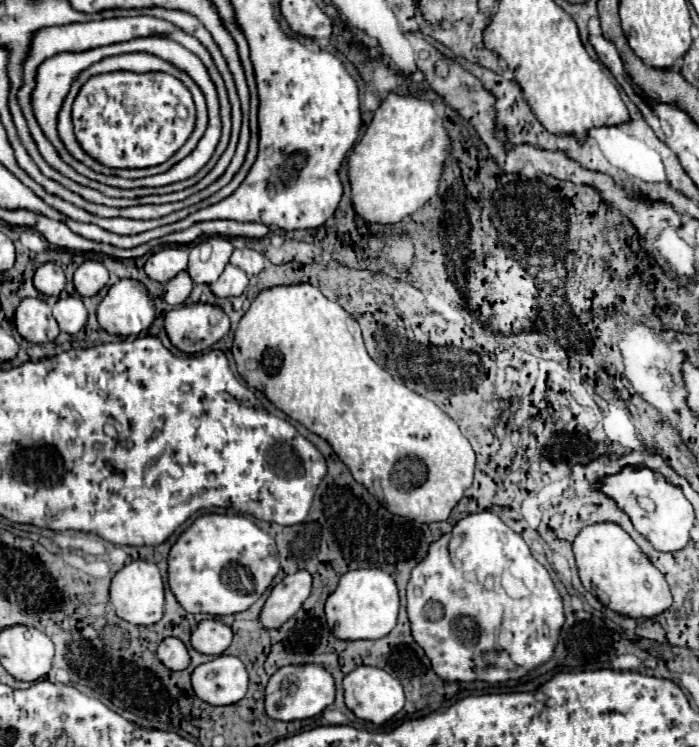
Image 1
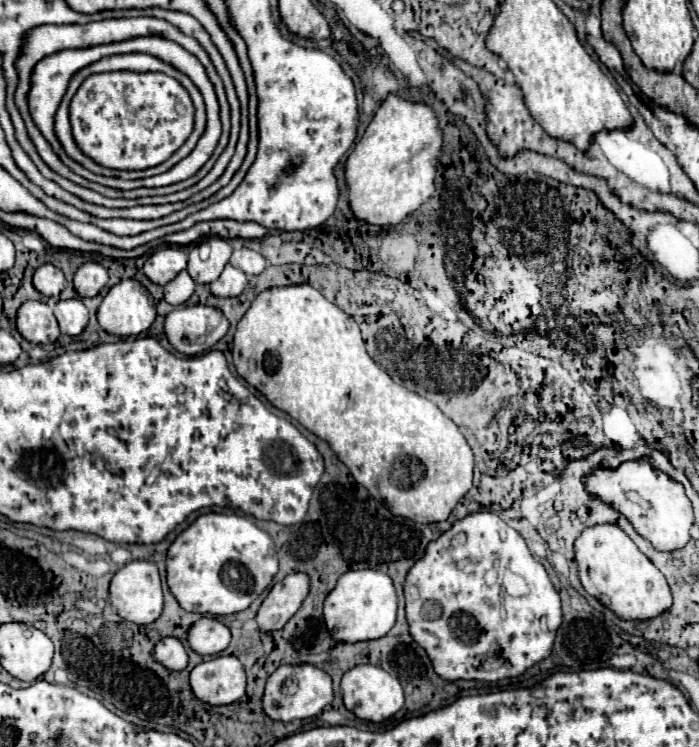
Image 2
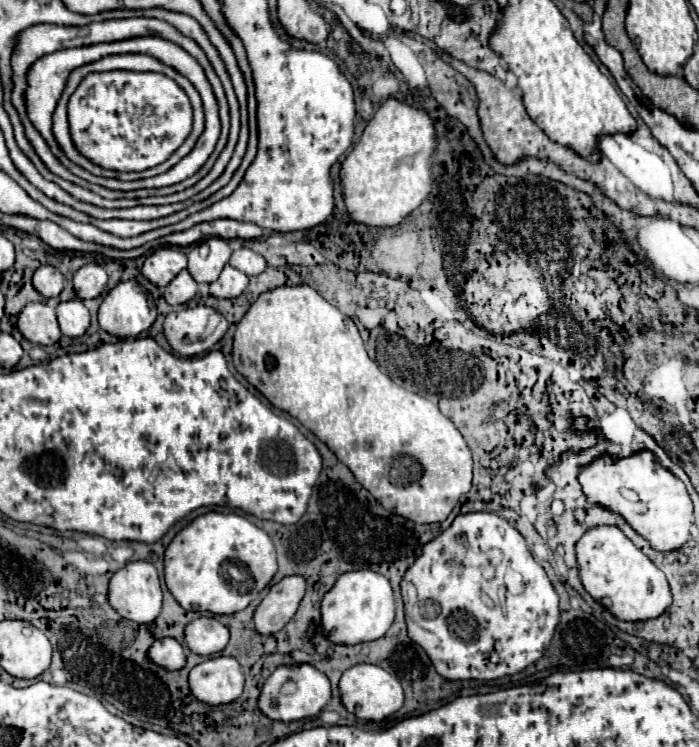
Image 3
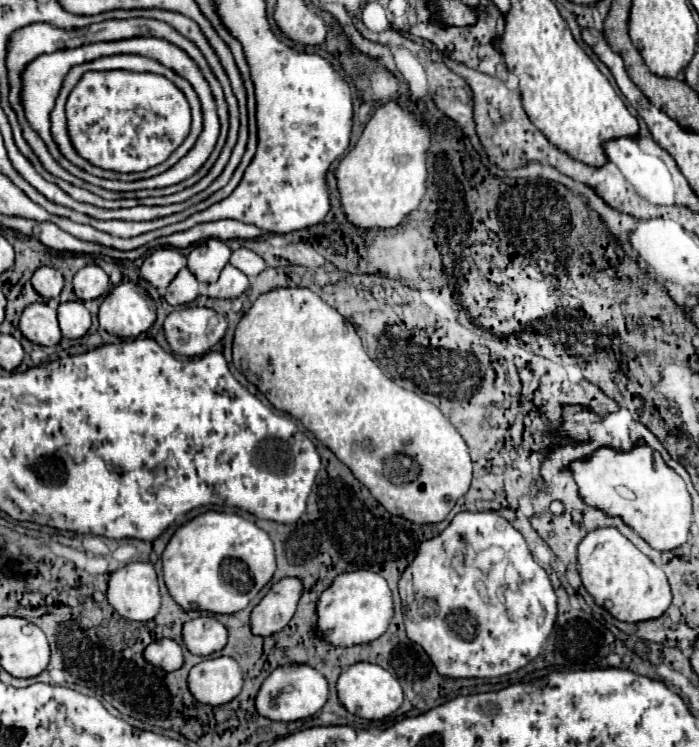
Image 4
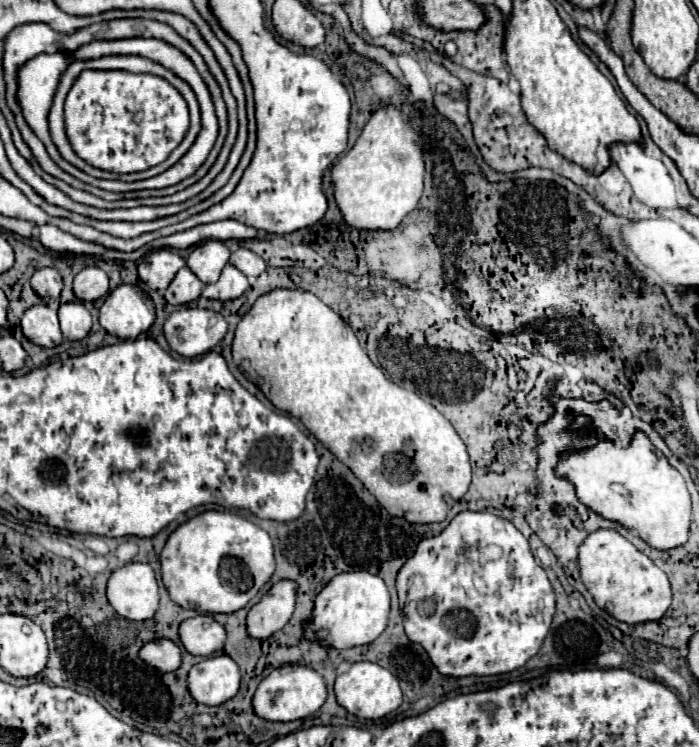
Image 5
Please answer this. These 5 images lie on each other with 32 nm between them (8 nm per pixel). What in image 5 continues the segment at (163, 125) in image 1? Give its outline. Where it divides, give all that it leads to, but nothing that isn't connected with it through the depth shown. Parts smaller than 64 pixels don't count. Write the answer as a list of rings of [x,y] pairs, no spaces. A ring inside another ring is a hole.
[[[84,70],[74,80],[64,106],[66,136],[72,150],[90,166],[118,174],[160,164],[188,130],[188,106],[164,78],[124,70]]]

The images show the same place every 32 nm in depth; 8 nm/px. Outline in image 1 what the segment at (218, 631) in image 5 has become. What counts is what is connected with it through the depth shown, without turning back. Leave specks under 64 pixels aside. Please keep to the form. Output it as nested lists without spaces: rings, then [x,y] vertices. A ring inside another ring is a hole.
[[[210,618],[198,622],[196,630],[192,630],[190,634],[190,644],[200,654],[218,656],[230,646],[230,642],[232,642],[232,630],[226,624]]]

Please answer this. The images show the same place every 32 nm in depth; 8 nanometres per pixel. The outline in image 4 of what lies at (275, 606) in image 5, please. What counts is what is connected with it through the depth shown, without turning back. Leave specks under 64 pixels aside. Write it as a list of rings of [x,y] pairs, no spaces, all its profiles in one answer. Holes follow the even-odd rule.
[[[296,578],[276,582],[268,594],[250,612],[250,630],[256,636],[272,636],[282,630],[294,616],[302,584]]]

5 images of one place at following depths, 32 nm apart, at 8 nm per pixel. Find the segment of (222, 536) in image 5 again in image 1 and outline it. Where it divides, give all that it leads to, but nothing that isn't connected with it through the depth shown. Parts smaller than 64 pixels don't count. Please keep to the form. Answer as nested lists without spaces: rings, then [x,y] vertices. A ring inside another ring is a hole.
[[[204,514],[196,518],[194,524],[178,536],[176,544],[170,548],[168,554],[168,586],[176,596],[176,600],[180,602],[180,606],[192,614],[224,616],[224,614],[236,614],[250,608],[272,584],[278,570],[280,564],[278,564],[274,538],[264,530],[260,530],[254,522],[238,514],[232,516]]]

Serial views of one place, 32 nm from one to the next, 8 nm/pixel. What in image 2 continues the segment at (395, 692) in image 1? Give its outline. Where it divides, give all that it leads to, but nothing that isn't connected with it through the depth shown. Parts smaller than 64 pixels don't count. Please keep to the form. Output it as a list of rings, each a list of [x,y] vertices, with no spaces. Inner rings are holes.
[[[360,664],[360,666],[354,666],[352,670],[348,670],[342,676],[340,690],[342,690],[344,706],[362,720],[382,722],[382,720],[390,718],[392,714],[396,714],[404,706],[404,692],[402,692],[398,678],[390,676],[386,670],[372,666],[372,664]]]

